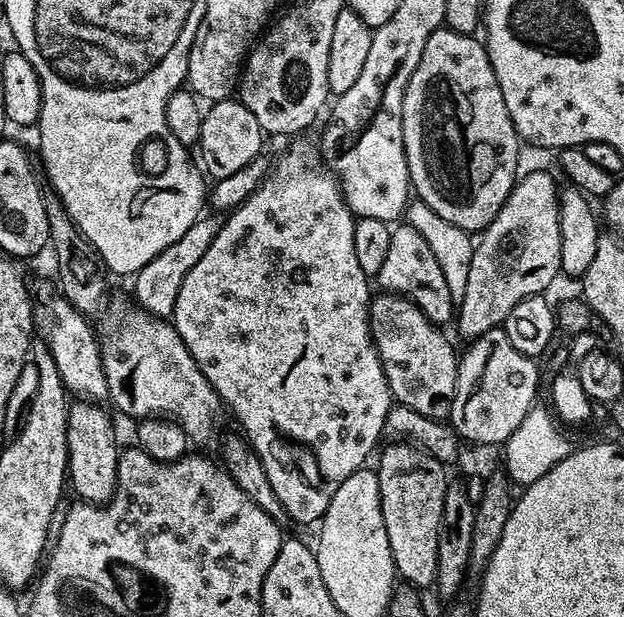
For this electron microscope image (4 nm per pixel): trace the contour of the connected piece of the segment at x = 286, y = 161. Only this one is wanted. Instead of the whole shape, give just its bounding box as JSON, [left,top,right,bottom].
[172,148,392,526]

